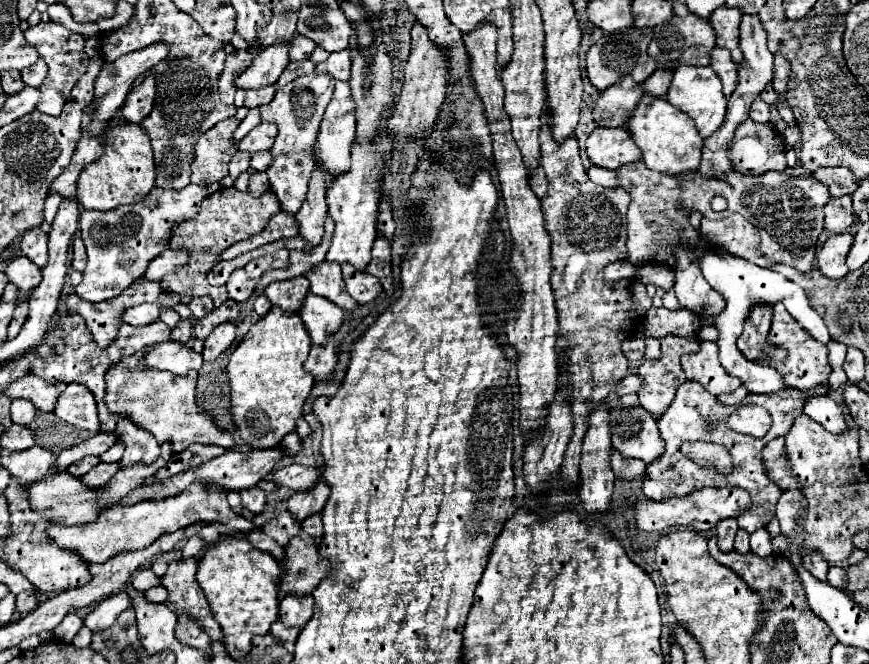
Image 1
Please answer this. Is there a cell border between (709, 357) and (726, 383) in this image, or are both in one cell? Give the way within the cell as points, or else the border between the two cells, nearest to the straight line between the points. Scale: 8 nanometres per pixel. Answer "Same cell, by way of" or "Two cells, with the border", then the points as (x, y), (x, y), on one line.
Same cell, by way of (716, 370)

